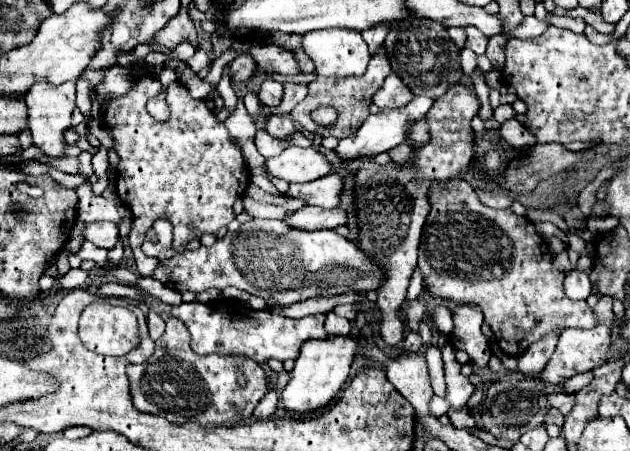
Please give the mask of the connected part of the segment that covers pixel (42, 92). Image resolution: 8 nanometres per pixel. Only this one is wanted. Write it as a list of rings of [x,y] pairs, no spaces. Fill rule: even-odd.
[[[68,81],[60,87],[48,87],[46,83],[36,83],[32,91],[24,97],[28,105],[28,119],[30,119],[30,133],[34,145],[48,157],[64,157],[66,139],[64,133],[72,127],[72,111],[76,107],[76,83]]]

